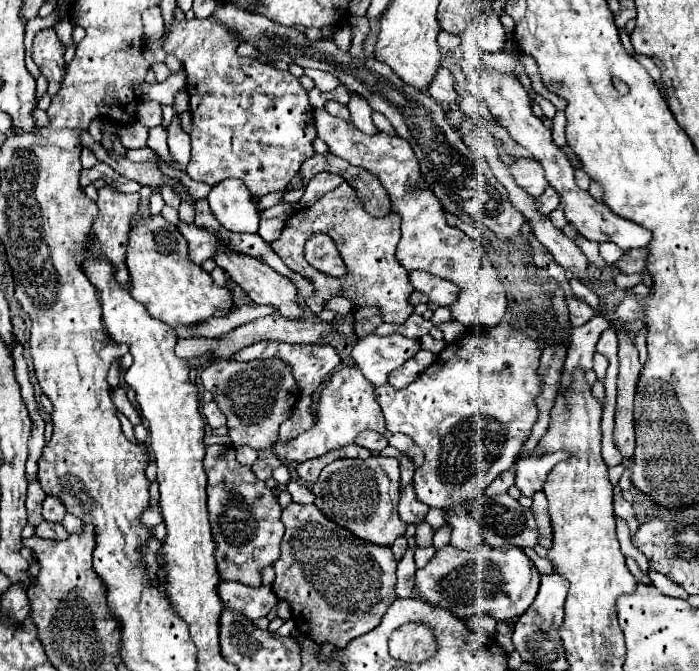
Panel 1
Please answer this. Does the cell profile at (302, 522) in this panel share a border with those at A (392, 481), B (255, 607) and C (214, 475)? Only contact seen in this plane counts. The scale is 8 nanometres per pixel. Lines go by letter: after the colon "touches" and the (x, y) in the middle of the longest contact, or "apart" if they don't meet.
A: touches (348, 528)
B: touches (274, 593)
C: touches (281, 537)

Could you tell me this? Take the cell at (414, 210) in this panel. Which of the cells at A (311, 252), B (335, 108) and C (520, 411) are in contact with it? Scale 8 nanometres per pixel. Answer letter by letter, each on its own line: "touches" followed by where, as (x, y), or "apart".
A: apart
B: touches (335, 116)
C: touches (484, 325)

